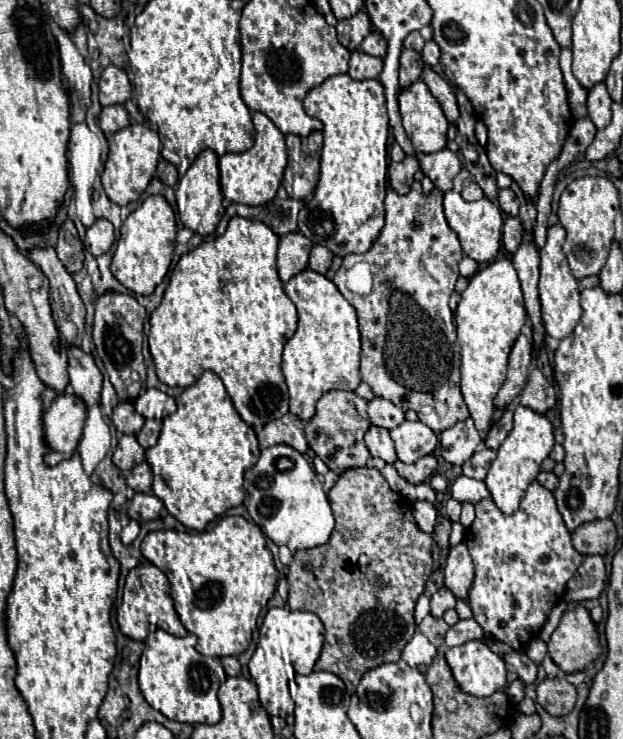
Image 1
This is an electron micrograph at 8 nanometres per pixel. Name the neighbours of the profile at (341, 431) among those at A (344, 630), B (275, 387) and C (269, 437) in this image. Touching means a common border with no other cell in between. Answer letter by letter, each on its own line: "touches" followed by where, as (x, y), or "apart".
A: touches (351, 468)
B: apart
C: touches (305, 436)

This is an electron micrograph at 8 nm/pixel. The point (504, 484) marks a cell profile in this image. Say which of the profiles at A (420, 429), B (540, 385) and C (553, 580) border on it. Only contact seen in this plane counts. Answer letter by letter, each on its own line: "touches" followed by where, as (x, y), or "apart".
A: apart
B: touches (531, 408)
C: touches (519, 502)

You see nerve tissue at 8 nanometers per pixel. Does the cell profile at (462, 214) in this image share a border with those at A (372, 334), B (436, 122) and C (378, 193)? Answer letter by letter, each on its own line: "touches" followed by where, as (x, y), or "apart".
A: touches (450, 226)
B: apart
C: apart

